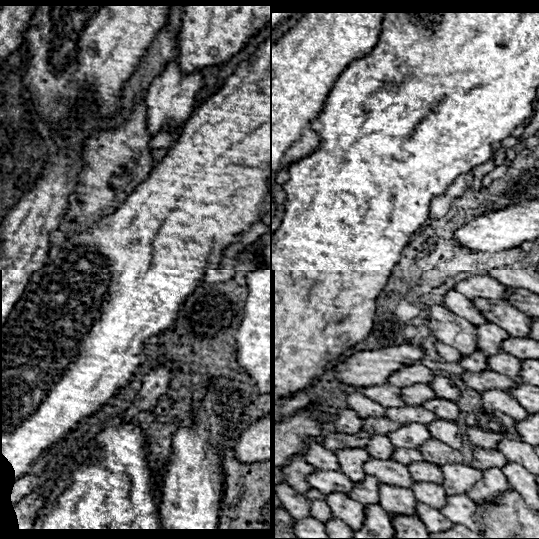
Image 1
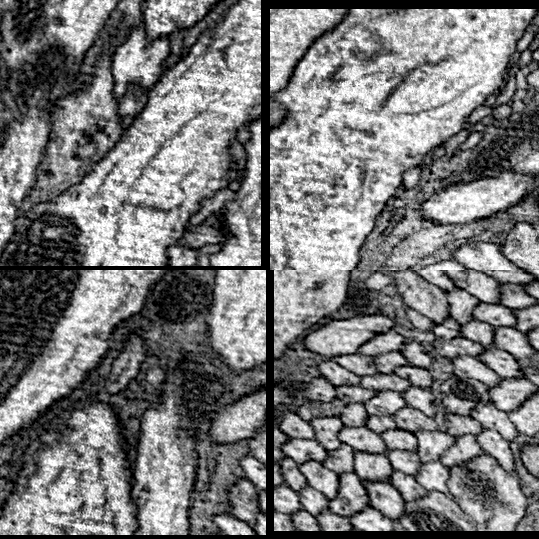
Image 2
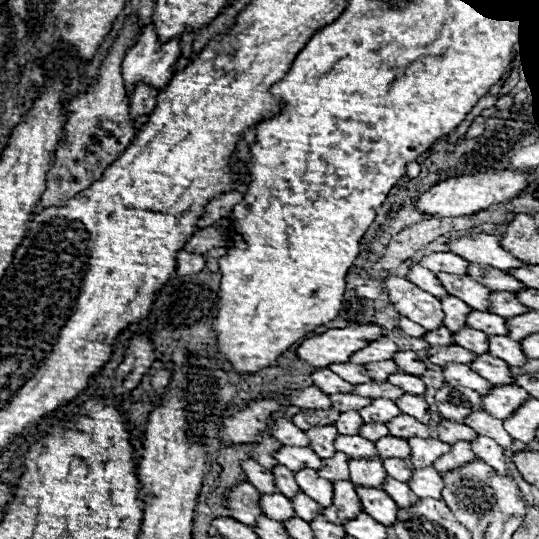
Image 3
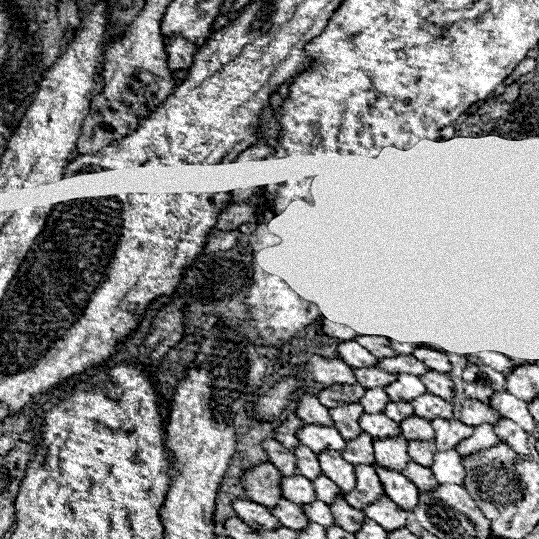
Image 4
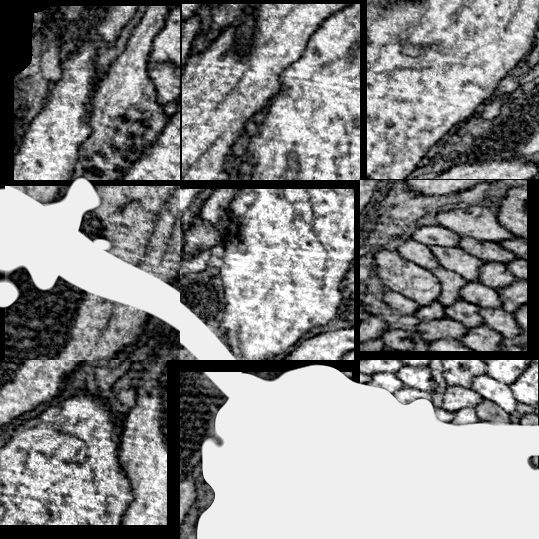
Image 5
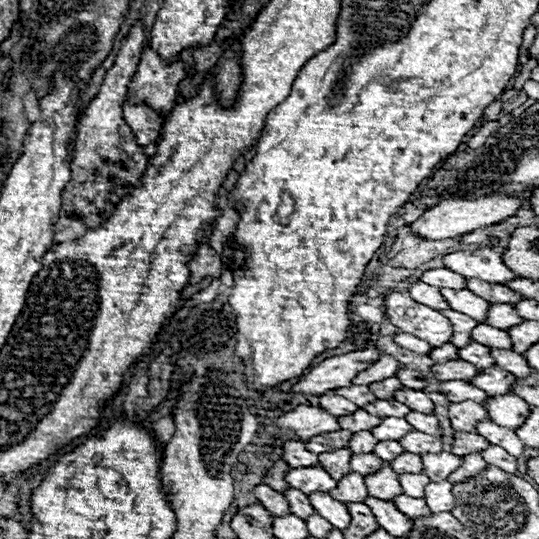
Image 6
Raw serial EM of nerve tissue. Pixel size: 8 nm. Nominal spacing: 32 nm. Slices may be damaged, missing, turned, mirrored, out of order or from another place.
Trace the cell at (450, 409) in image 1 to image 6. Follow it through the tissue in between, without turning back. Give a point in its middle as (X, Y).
(418, 402)

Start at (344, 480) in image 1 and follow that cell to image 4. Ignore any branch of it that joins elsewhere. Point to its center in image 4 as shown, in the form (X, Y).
(318, 439)

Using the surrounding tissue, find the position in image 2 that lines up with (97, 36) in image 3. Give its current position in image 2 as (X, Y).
(88, 32)

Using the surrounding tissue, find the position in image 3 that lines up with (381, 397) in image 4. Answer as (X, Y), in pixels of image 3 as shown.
(355, 419)

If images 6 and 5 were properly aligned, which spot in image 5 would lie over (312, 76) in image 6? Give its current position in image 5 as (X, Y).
(329, 36)

